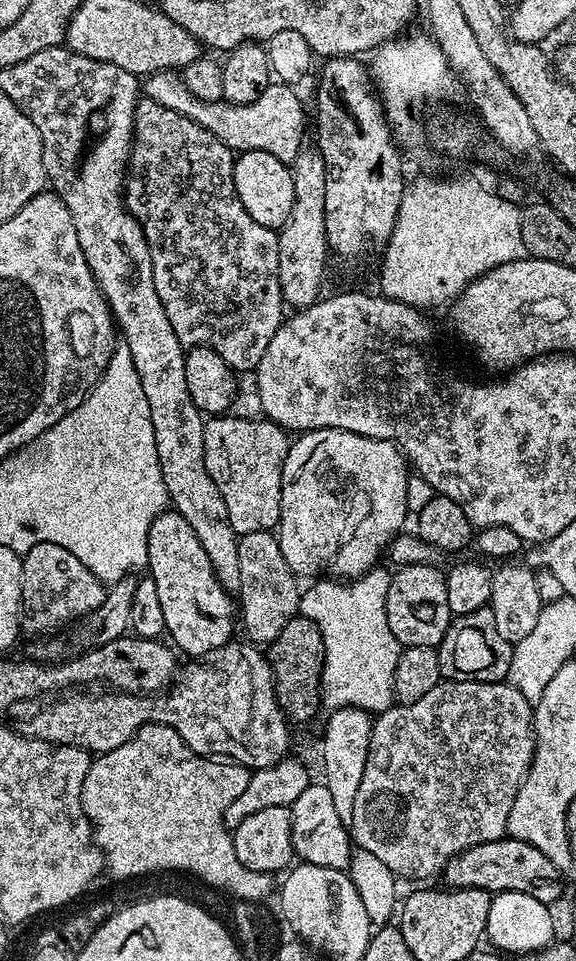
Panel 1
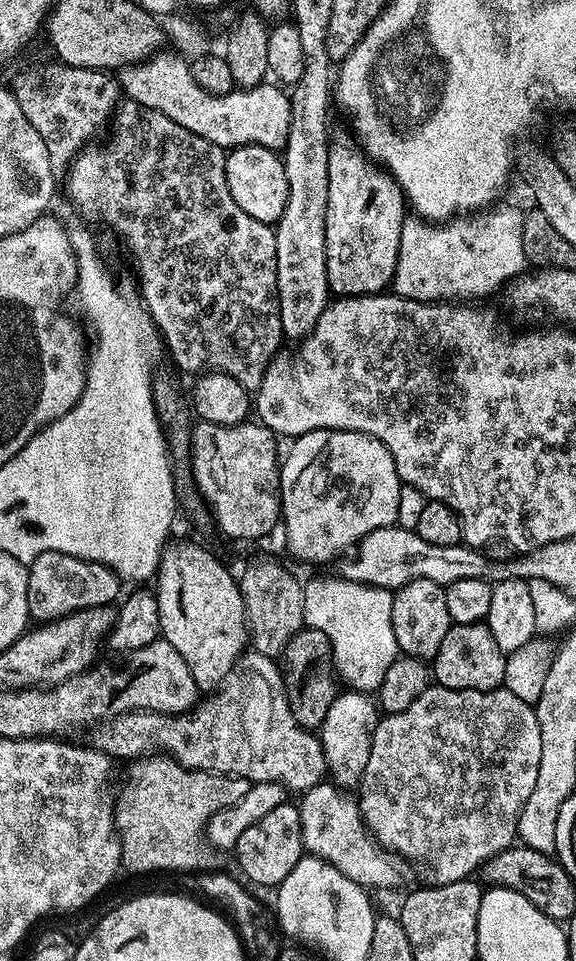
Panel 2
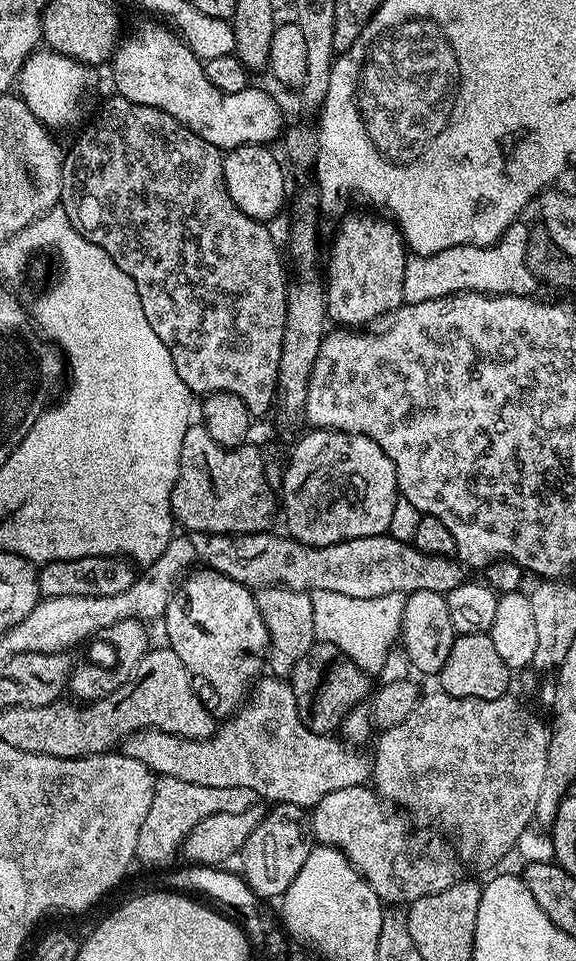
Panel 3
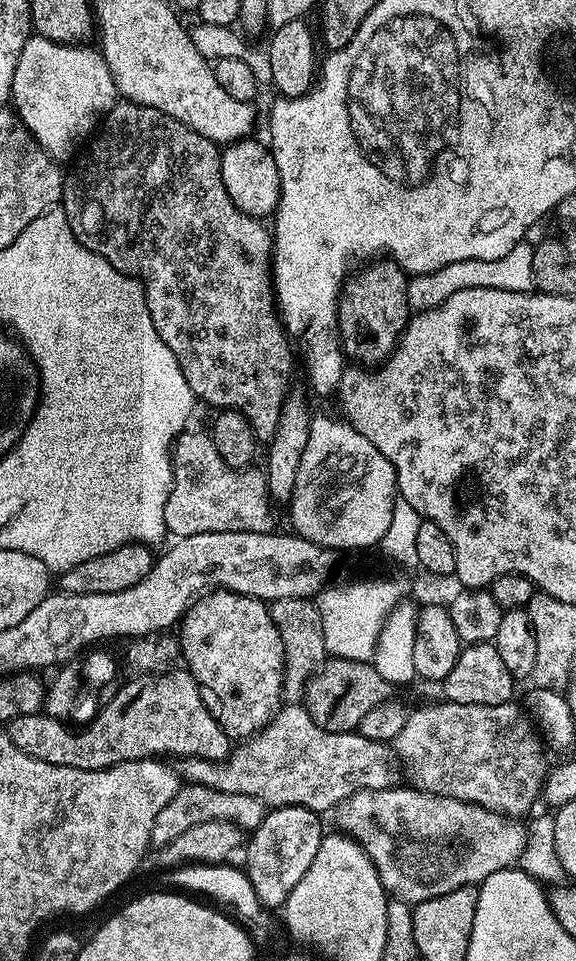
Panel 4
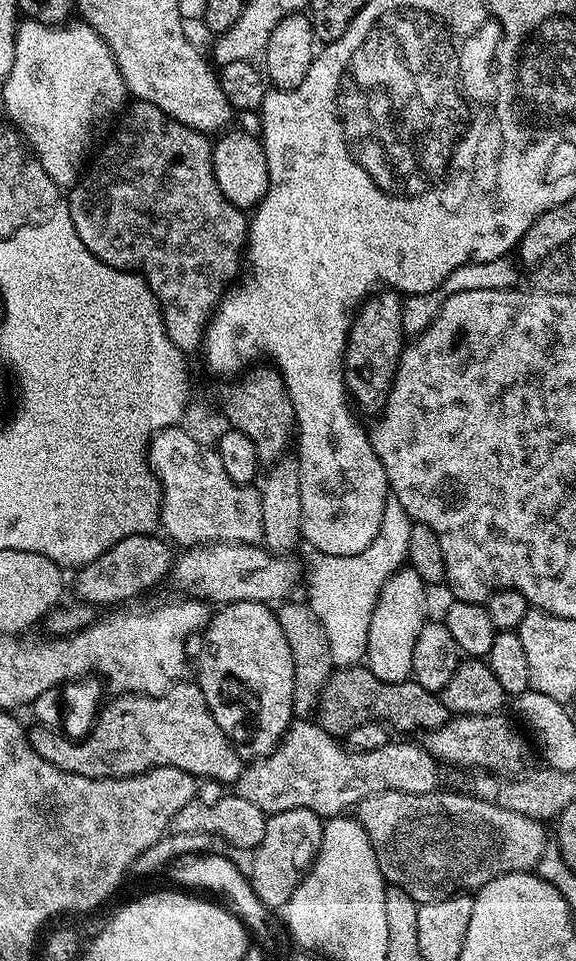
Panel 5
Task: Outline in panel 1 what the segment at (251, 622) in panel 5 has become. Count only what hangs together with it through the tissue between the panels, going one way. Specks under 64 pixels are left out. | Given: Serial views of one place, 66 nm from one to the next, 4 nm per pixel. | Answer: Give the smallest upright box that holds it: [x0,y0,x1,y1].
[146,510,233,658]

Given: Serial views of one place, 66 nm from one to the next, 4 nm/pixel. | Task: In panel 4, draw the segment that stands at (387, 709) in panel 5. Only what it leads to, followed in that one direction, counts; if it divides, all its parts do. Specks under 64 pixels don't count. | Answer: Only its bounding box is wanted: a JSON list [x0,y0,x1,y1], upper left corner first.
[303,659,394,732]

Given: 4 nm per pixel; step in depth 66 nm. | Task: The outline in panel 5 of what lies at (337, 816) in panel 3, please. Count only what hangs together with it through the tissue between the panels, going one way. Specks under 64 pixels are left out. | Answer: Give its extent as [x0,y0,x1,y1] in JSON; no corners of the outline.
[358,790,550,905]

